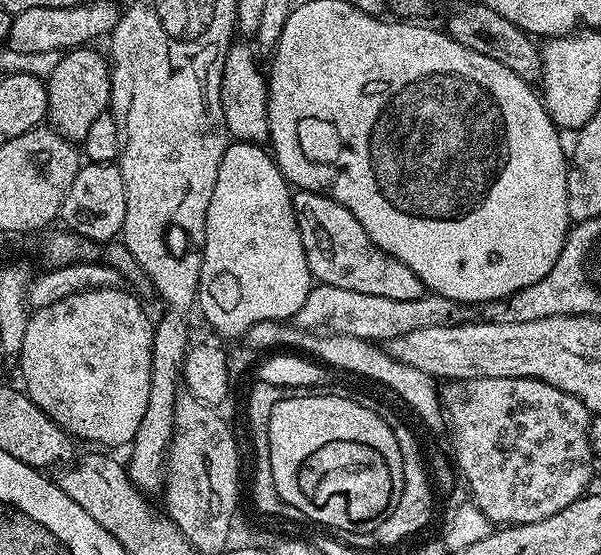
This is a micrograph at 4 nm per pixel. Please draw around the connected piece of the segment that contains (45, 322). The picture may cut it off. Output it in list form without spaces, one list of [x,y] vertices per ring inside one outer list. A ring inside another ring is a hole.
[[[109,286],[96,290],[79,291],[50,306],[34,309],[27,324],[27,336],[23,336],[23,348],[19,359],[21,374],[25,377],[23,389],[29,395],[29,399],[39,408],[43,408],[43,412],[47,412],[47,416],[51,416],[51,420],[55,420],[55,424],[59,424],[71,436],[79,440],[86,438],[89,442],[98,442],[101,445],[98,447],[101,448],[109,448],[105,446],[128,447],[132,443],[133,437],[137,435],[139,424],[143,420],[143,412],[147,412],[147,396],[151,388],[151,352],[153,351],[155,326],[152,321],[149,323],[144,308],[137,303],[136,296],[138,297],[138,295],[136,293],[128,294],[123,289]]]

